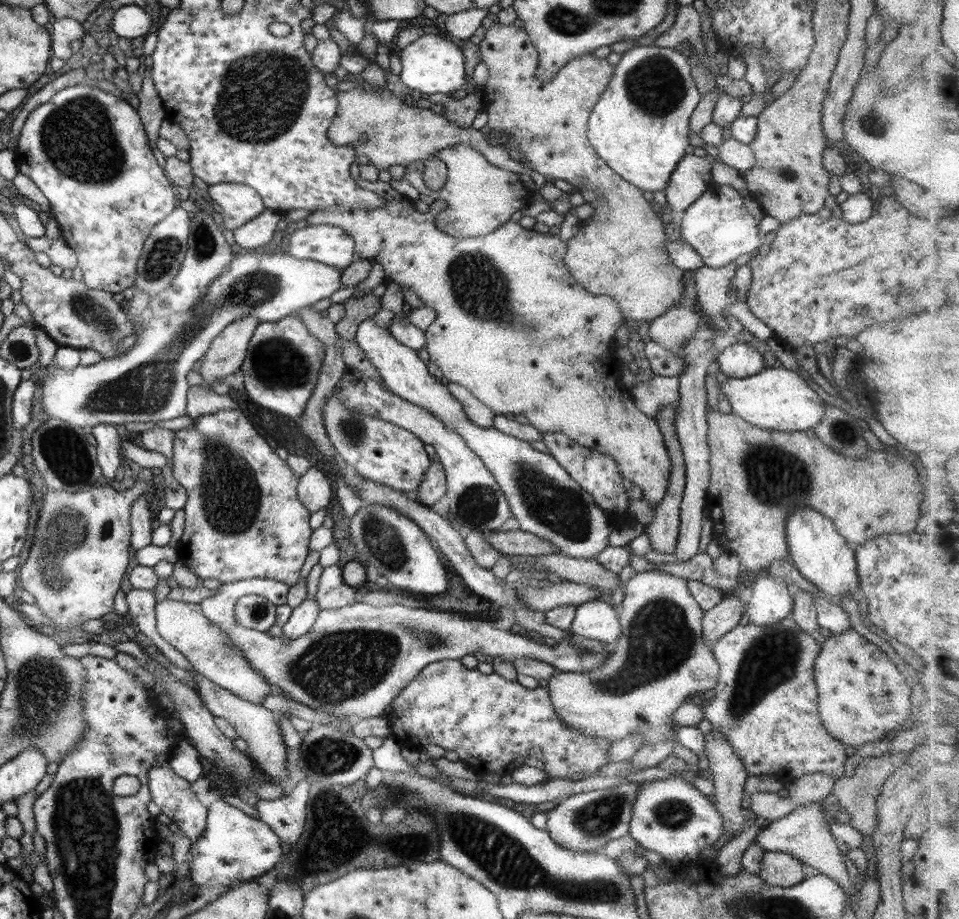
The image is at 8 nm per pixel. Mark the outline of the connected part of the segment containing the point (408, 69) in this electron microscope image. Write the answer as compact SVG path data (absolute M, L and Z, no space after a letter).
M424 35L411 42L399 53L401 60L400 82L407 88L428 94L450 95L456 90L467 88L469 81L465 77L464 58L455 41L440 35Z

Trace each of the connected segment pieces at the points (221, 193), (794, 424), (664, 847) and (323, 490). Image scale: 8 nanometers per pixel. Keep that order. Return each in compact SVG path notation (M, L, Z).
M217 183L207 186L207 197L221 208L221 228L235 230L264 209L261 197L244 184Z
M767 367L753 376L731 379L719 384L719 389L729 401L731 413L746 423L762 429L781 432L803 432L812 429L825 414L820 397L795 371Z
M669 777L650 782L641 782L637 786L637 796L631 806L631 818L627 824L628 835L643 848L662 856L672 867L691 864L697 860L697 854L711 846L724 833L723 818L719 816L717 808L701 794L692 784L679 777Z
M309 467L297 480L298 500L310 514L328 506L331 500L331 488L321 471Z

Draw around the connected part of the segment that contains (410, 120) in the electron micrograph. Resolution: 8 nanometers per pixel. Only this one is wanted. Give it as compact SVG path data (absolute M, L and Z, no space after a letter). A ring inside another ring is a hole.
M354 87L343 92L337 91L335 96L337 113L326 133L330 144L352 145L355 156L365 156L369 160L368 164L373 165L378 171L387 170L389 166L405 167L409 163L421 162L424 187L436 191L446 183L448 170L445 163L437 159L435 154L443 148L466 145L483 155L495 168L517 174L525 172L525 164L518 160L507 142L495 142L495 139L483 129L459 128L445 119L441 113L433 113L430 110L401 114L399 100L393 98L391 92L370 94L361 87ZM362 134L366 134L368 140L361 144L358 139Z

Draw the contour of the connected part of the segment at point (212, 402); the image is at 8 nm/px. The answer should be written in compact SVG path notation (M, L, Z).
M206 385L189 386L186 392L185 415L189 418L211 415L219 410L238 409L237 403L227 394L218 395Z

